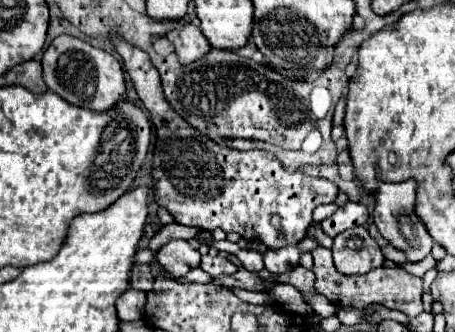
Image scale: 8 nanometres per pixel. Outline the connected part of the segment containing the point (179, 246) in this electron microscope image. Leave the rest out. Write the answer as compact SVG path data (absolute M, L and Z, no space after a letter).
M170 240L158 252L158 262L174 276L184 276L200 264L200 252L186 240Z

